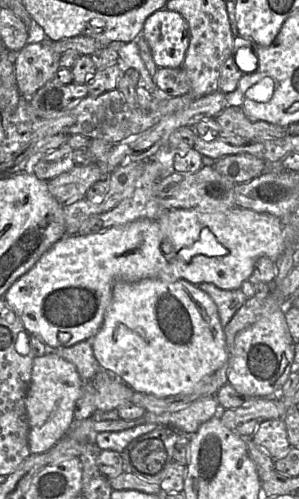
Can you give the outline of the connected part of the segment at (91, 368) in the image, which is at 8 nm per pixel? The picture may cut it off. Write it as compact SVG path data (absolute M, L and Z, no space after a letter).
M91 340L81 341L70 347L49 349L49 351L71 362L84 382L90 382L98 370L100 370L93 353Z

